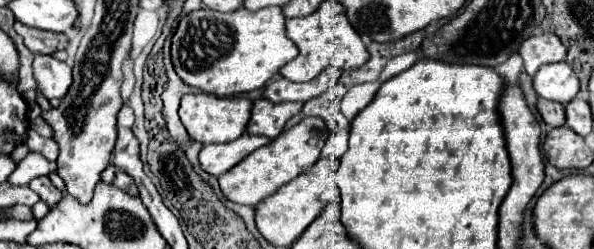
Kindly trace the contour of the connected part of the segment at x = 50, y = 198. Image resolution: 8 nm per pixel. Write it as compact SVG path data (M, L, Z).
M37 176L29 182L29 186L49 204L49 206L55 206L59 200L61 200L61 192L51 184L49 176Z

